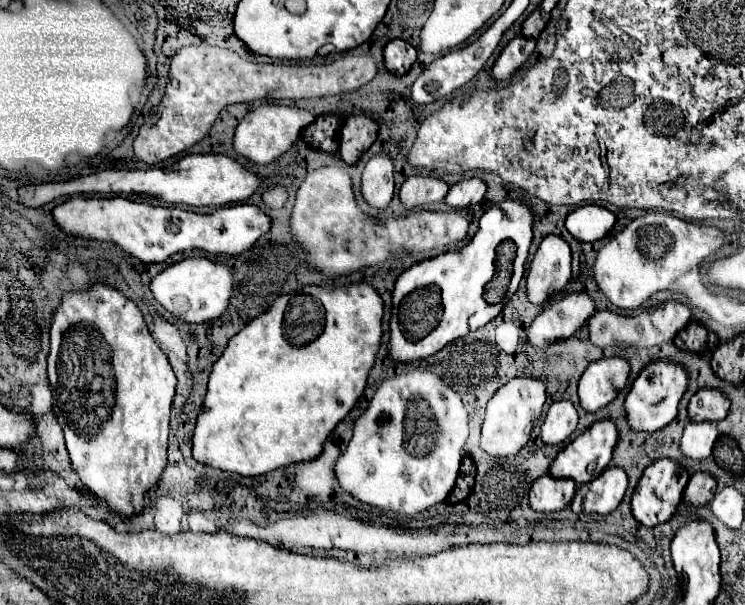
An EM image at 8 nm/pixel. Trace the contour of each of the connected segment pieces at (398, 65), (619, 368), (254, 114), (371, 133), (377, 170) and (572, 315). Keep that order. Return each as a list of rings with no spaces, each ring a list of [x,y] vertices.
[[[392,40],[384,48],[384,66],[390,74],[406,74],[416,62],[416,48],[404,40]]]
[[[602,358],[586,368],[578,382],[580,406],[586,412],[596,412],[610,404],[626,386],[630,364],[624,358]]]
[[[258,106],[256,110],[248,112],[236,126],[234,150],[254,164],[270,164],[286,150],[290,150],[300,132],[314,120],[316,116],[312,116],[308,110],[298,110],[290,106]]]
[[[352,116],[346,120],[340,136],[338,154],[340,160],[346,164],[356,164],[360,156],[372,146],[376,140],[376,122],[370,116]]]
[[[376,154],[368,160],[362,174],[362,198],[372,208],[386,208],[394,194],[394,176],[392,160],[384,154]]]
[[[572,292],[564,300],[552,302],[534,318],[526,340],[536,348],[546,348],[558,340],[566,340],[574,336],[594,312],[594,302],[584,292]]]

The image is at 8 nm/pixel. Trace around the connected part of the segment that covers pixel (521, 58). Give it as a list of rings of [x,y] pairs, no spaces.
[[[522,36],[510,40],[490,72],[492,80],[496,80],[496,82],[510,80],[514,76],[514,72],[532,56],[534,46],[536,46],[536,40],[528,40]]]

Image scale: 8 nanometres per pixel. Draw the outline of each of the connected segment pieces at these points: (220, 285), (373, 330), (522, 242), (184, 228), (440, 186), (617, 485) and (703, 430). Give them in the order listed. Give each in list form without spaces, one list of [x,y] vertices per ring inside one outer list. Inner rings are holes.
[[[186,258],[154,276],[150,290],[156,302],[162,304],[162,308],[174,318],[190,324],[200,324],[218,318],[228,308],[232,296],[232,272],[226,264],[216,264],[208,258]]]
[[[364,282],[346,284],[340,288],[332,288],[332,290],[328,290],[324,286],[304,286],[294,296],[280,296],[272,304],[270,310],[266,310],[264,314],[254,318],[236,336],[232,336],[226,350],[218,358],[218,362],[214,362],[210,378],[208,378],[208,390],[204,396],[204,404],[202,404],[200,414],[196,418],[196,428],[194,428],[194,436],[192,436],[192,458],[198,464],[218,468],[224,472],[232,472],[232,474],[240,474],[240,476],[262,476],[262,474],[272,472],[276,468],[288,466],[292,462],[304,462],[304,460],[316,458],[322,452],[322,446],[324,446],[324,440],[328,438],[328,434],[354,408],[356,400],[364,392],[366,378],[374,366],[374,360],[376,360],[376,354],[380,348],[382,316],[384,316],[382,298],[378,296],[378,292],[370,284],[364,284]]]
[[[504,200],[494,204],[480,218],[480,228],[470,244],[458,252],[446,252],[436,258],[418,262],[398,276],[392,290],[390,340],[386,352],[394,364],[410,364],[428,358],[440,352],[448,342],[478,330],[500,314],[504,304],[488,304],[482,294],[484,286],[496,272],[496,248],[502,240],[512,240],[516,244],[516,258],[512,268],[524,270],[532,242],[532,212],[522,202]]]
[[[70,198],[52,210],[56,228],[70,236],[112,242],[144,264],[164,262],[168,256],[186,250],[206,250],[214,256],[236,256],[254,246],[270,230],[270,218],[258,206],[236,204],[214,214],[194,214],[180,208],[162,208],[128,198]]]
[[[410,176],[400,188],[400,202],[404,204],[406,210],[412,210],[430,202],[444,200],[446,192],[448,192],[448,184],[438,178]]]
[[[606,468],[598,478],[588,484],[578,486],[572,498],[572,512],[584,514],[602,514],[608,516],[624,498],[628,488],[628,476],[620,468]]]
[[[694,422],[686,424],[684,436],[680,440],[680,452],[692,460],[706,460],[712,456],[712,446],[716,442],[718,430],[714,422]]]

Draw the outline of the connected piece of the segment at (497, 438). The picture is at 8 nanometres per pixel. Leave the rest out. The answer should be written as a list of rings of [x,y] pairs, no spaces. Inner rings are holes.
[[[514,378],[508,384],[504,384],[488,402],[486,418],[482,422],[482,436],[480,436],[480,448],[496,458],[504,456],[516,456],[526,440],[530,438],[530,432],[534,428],[534,420],[540,416],[542,406],[546,402],[546,388],[540,380],[534,378]]]

